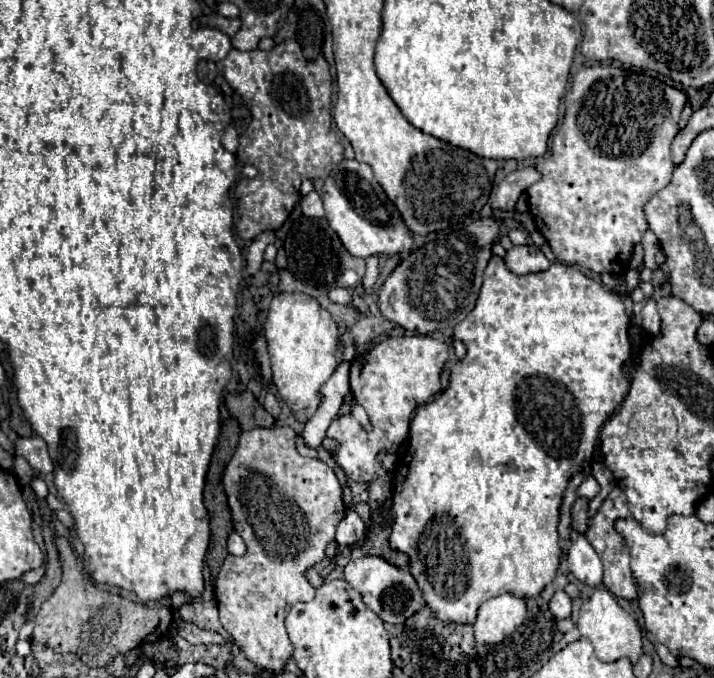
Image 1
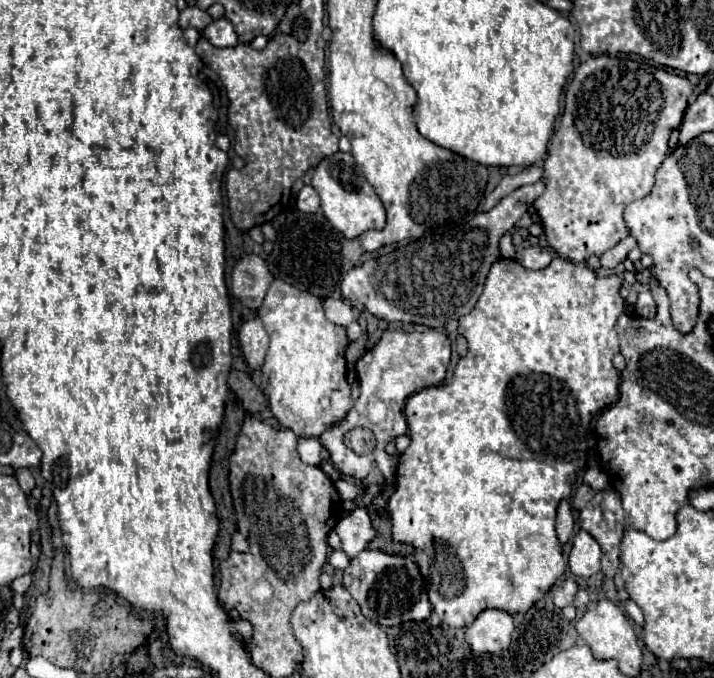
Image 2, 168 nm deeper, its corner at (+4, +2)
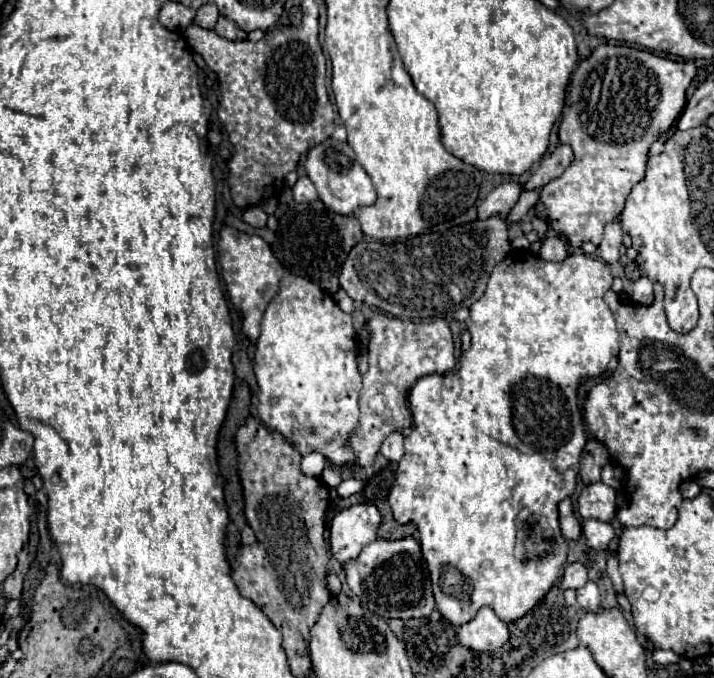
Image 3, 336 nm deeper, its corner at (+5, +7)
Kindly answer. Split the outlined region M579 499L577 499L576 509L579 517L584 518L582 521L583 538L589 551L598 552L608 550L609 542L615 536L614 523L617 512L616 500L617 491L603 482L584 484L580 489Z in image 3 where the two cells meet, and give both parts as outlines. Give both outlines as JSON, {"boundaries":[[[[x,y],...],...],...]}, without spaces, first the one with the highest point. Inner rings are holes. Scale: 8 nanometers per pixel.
{"boundaries":[[[[603,482],[584,484],[580,489],[576,509],[579,517],[613,522],[617,512],[617,491]]],[[[599,519],[582,521],[582,533],[587,549],[592,552],[608,550],[609,542],[615,536],[614,527],[613,522],[599,521]]]]}

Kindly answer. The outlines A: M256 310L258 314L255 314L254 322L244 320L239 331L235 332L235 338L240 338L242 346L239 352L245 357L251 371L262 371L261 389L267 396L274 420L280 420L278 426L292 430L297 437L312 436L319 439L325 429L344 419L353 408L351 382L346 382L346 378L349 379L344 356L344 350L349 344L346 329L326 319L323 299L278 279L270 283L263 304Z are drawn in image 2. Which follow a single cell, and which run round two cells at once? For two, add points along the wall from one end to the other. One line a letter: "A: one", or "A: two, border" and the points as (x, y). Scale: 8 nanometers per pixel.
A: two, border (255, 317), (261, 321), (269, 338), (261, 369)

